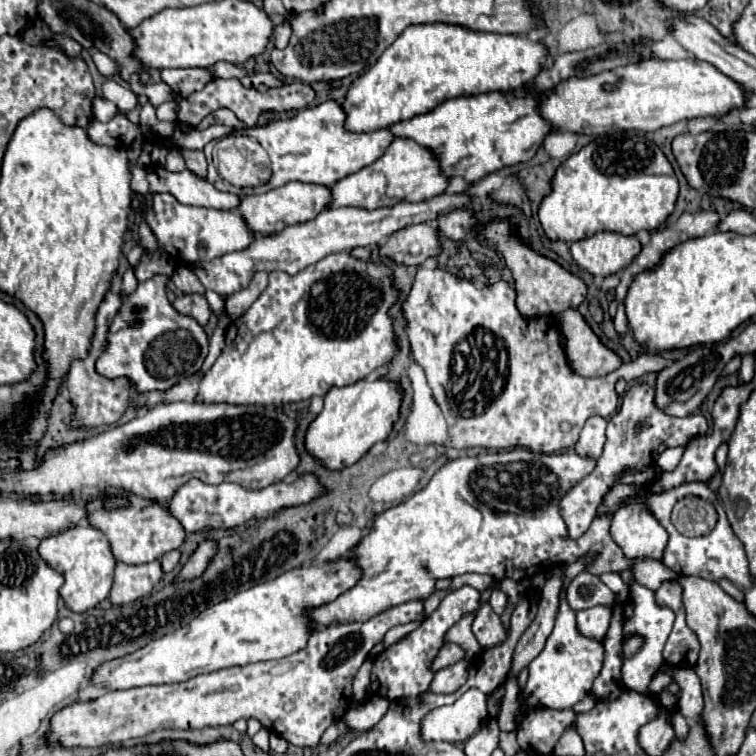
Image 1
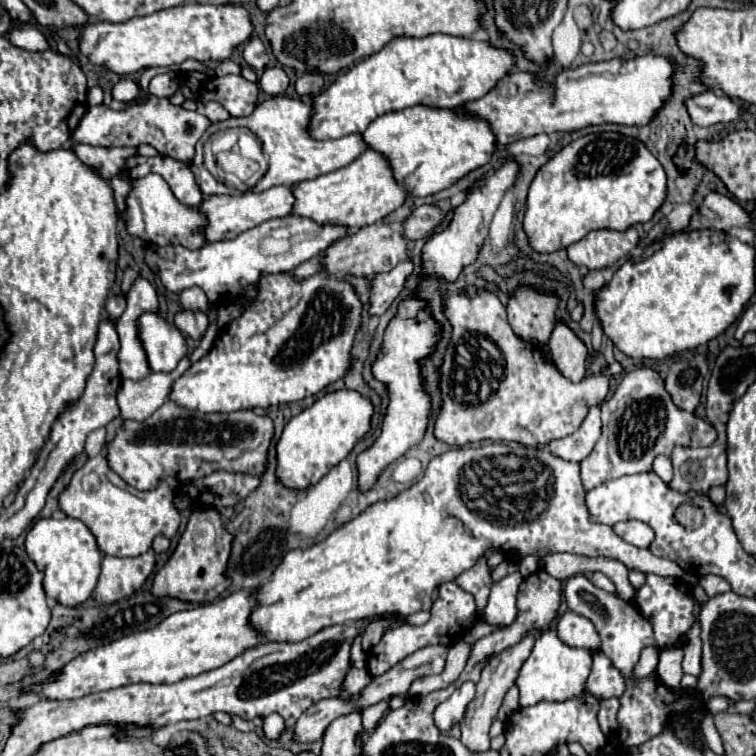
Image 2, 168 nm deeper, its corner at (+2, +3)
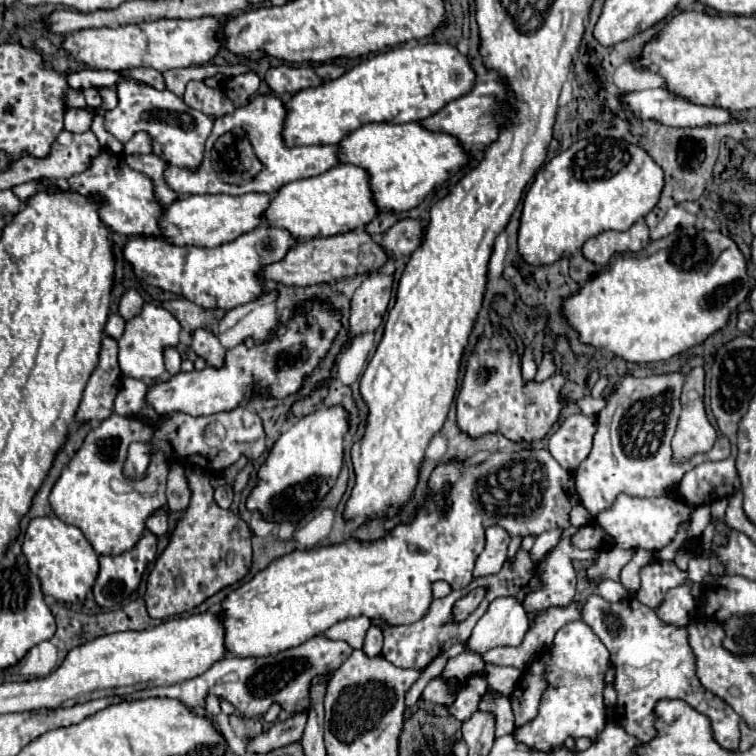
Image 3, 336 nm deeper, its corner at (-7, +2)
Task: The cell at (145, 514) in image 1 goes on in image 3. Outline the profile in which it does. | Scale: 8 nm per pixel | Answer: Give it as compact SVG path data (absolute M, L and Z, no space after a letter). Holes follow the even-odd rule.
M117 413L109 415L107 419L101 421L99 427L95 427L87 433L83 445L79 447L75 457L69 461L69 465L63 469L61 477L57 479L57 483L53 485L53 489L49 493L49 503L51 503L53 513L61 521L81 529L81 533L87 537L87 541L99 555L119 555L119 553L133 549L133 543L137 543L137 539L141 539L141 531L145 529L145 519L157 507L167 505L165 481L167 481L167 473L169 473L169 457L163 451L151 453L149 467L147 467L143 479L133 481L123 475L123 465L127 461L129 445L131 443L151 443L151 439L153 439L153 425L143 421L139 415L131 415L131 417L123 417Z

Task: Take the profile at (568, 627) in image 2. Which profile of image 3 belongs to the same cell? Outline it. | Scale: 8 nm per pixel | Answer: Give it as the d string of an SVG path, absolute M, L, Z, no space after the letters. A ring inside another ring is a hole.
M579 619L561 627L549 649L549 661L545 667L545 681L549 687L541 695L539 715L531 723L515 729L515 739L535 751L553 751L561 747L567 737L597 739L601 727L605 727L603 689L609 667L609 651L601 639L593 635L589 625Z

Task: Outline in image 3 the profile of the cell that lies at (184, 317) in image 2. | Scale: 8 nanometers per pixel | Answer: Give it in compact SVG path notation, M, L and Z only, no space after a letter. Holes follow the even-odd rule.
M197 329L193 333L193 343L191 343L193 351L197 353L197 357L203 357L207 361L209 367L223 367L225 363L225 347L219 343L217 335L213 335L207 329Z

